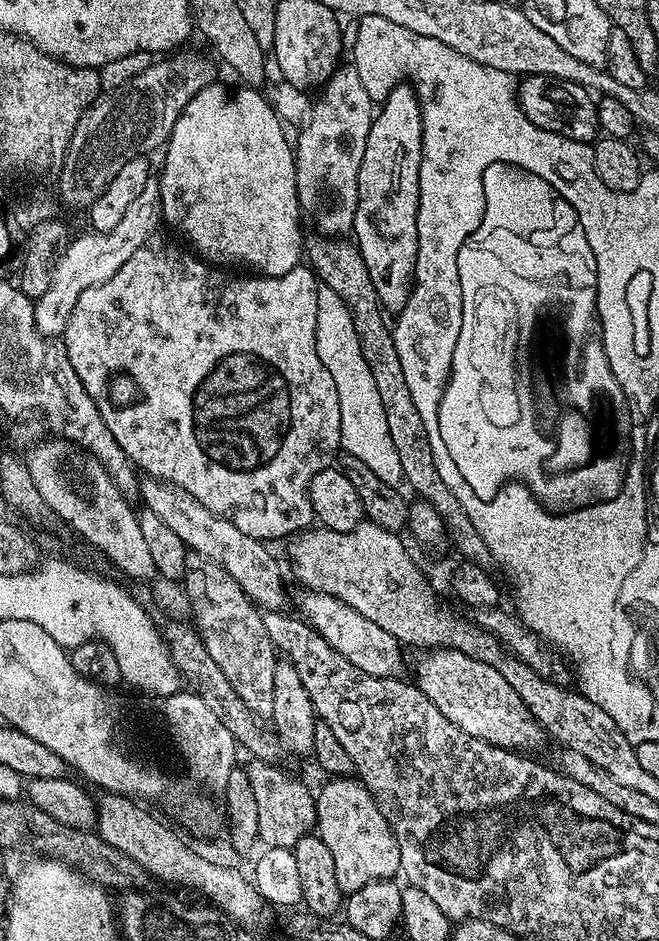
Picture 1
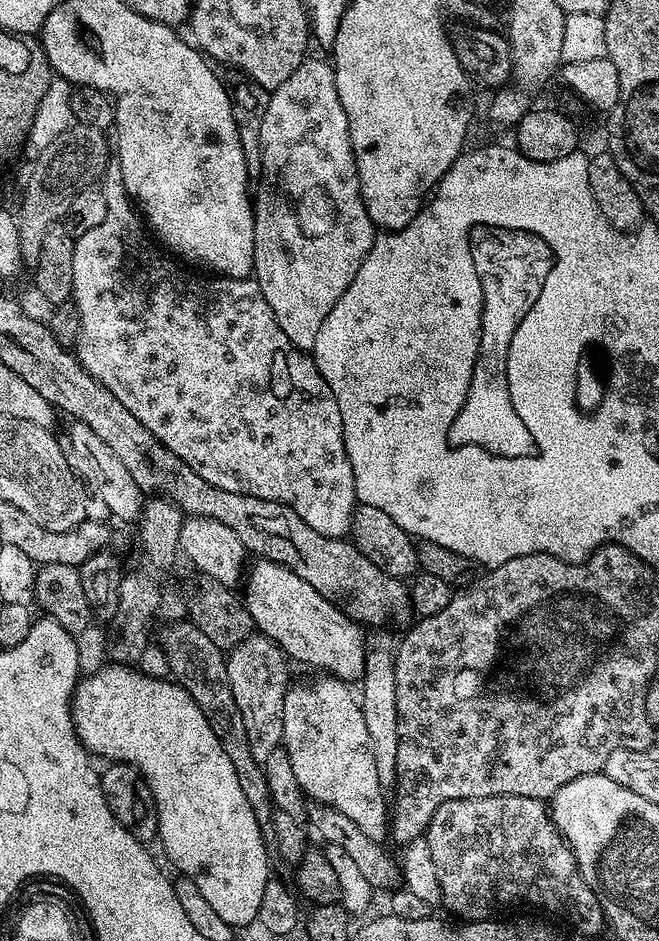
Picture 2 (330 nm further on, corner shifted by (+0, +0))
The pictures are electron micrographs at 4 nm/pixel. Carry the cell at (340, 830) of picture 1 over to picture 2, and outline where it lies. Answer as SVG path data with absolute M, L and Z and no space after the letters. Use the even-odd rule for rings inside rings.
M327 674L317 675L317 680L312 680L309 684L293 683L289 687L288 693L284 695L284 705L282 706L282 730L284 731L284 738L282 747L288 753L290 758L290 766L294 766L294 778L298 778L298 786L303 790L305 797L309 801L317 804L325 804L334 810L338 810L342 814L346 814L346 818L350 818L350 822L358 825L358 830L362 830L362 834L366 834L366 838L374 838L378 841L383 841L385 836L389 833L390 822L390 806L386 801L386 790L381 787L378 782L378 770L374 770L374 754L370 750L370 734L366 734L366 718L362 718L362 710L360 709L360 701L354 695L347 683L343 680L336 679L335 676Z

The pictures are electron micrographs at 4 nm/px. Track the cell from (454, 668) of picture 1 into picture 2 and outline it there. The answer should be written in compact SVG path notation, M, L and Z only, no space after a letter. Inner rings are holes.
M257 559L255 563L248 572L244 594L242 592L242 601L249 610L255 631L270 637L289 661L320 668L316 670L338 680L359 681L364 674L365 629L318 594L310 582L298 578L294 570L269 560Z

